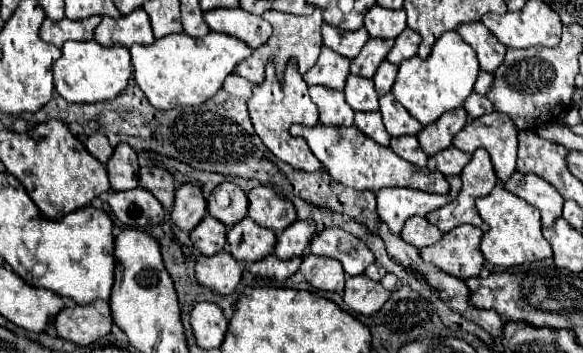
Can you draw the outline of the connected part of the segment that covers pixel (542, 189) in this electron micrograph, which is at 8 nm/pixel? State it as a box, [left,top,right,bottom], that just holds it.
[504,172,564,226]

